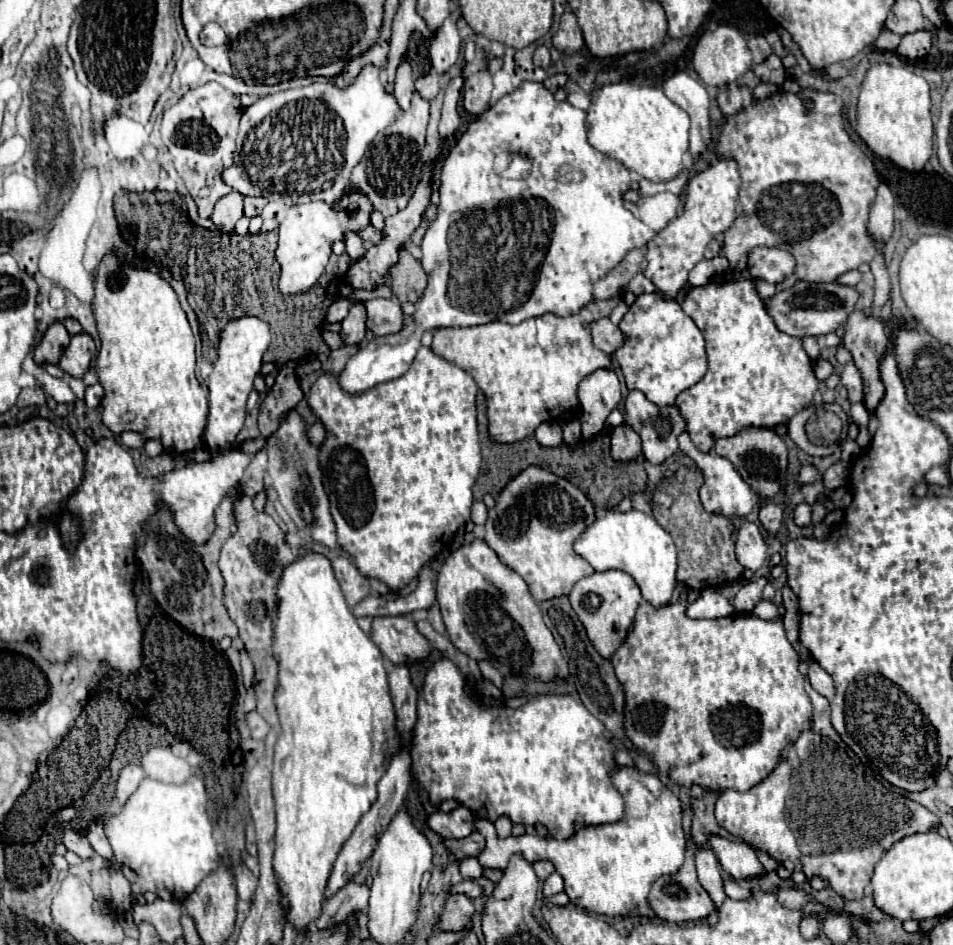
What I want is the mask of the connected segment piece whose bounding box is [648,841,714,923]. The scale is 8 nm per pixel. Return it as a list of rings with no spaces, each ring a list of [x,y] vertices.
[[[690,841],[686,843],[686,861],[682,865],[682,869],[676,875],[662,875],[652,883],[652,889],[648,893],[648,903],[652,907],[652,911],[660,917],[666,919],[670,923],[682,923],[682,921],[696,921],[696,919],[704,919],[708,917],[708,913],[714,909],[708,893],[702,889],[702,885],[698,883],[698,875],[696,875],[696,863],[694,863],[694,849],[690,845]]]

